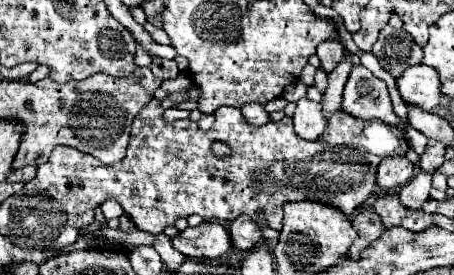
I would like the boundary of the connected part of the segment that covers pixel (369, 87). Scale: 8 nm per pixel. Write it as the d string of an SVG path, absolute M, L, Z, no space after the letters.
M363 65L353 67L345 83L343 111L367 121L381 119L383 123L389 123L389 125L399 123L399 117L393 113L385 81L377 79Z

